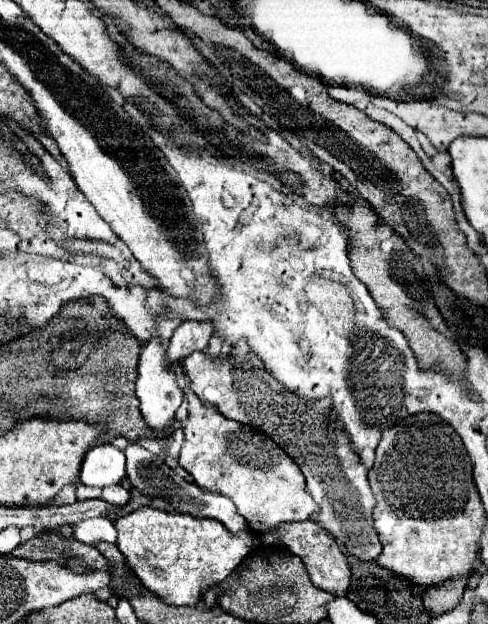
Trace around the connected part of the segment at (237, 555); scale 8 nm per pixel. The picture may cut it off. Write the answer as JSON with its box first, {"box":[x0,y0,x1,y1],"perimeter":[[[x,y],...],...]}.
{"box":[115,507,255,605],"perimeter":[[[141,507],[119,517],[115,527],[119,533],[117,547],[125,555],[129,569],[139,577],[145,589],[167,605],[197,605],[203,593],[223,583],[255,545],[249,531],[231,533],[215,519],[195,519],[153,507]]]}

